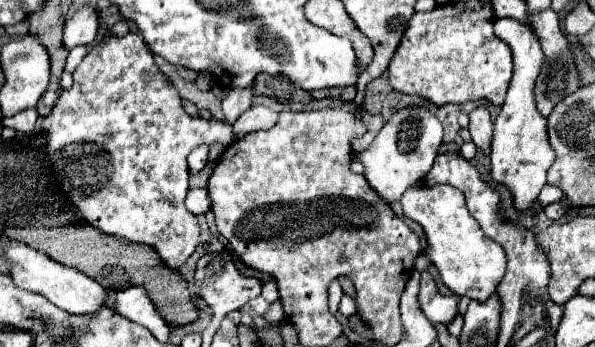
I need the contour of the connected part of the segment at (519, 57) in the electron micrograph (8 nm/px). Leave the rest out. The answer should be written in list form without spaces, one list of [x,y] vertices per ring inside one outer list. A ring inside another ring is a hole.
[[[501,18],[495,20],[495,36],[503,40],[513,54],[513,78],[507,90],[505,104],[493,124],[491,142],[491,178],[503,182],[515,200],[517,210],[527,210],[545,186],[545,174],[555,160],[555,152],[547,136],[547,118],[539,112],[535,100],[535,84],[545,62],[541,40],[529,22]]]

